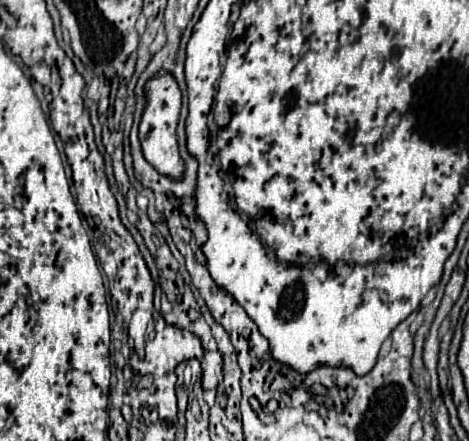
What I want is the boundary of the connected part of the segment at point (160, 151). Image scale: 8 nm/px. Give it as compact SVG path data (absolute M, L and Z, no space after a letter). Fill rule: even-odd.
M170 72L158 74L158 78L150 78L146 82L146 108L138 126L138 138L142 144L144 158L162 174L172 178L182 178L184 162L178 154L178 142L176 142L176 126L178 126L178 114L182 106L182 94L180 88Z

